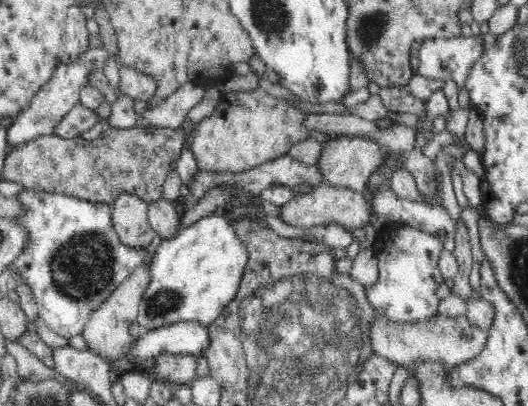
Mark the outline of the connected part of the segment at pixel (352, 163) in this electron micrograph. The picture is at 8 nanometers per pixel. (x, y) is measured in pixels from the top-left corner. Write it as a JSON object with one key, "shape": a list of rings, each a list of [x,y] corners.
{"shape":[[[339,136],[331,137],[323,144],[320,157],[316,163],[319,173],[323,175],[323,182],[334,188],[346,188],[357,192],[368,191],[368,179],[370,174],[378,171],[384,163],[388,151],[374,140],[366,140],[362,137]]]}

